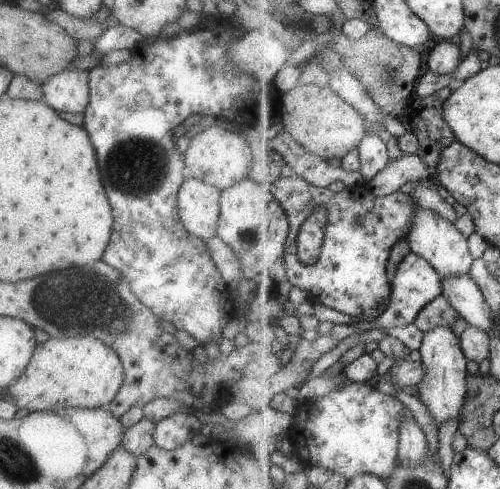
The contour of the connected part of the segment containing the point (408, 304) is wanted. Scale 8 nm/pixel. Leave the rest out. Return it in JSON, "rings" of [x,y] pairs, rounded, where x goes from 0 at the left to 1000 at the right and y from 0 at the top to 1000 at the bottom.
{"rings":[[[822,515],[798,540],[790,571],[782,577],[784,601],[778,628],[752,654],[744,656],[750,671],[778,673],[806,669],[832,656],[846,630],[872,607],[888,599],[884,566],[878,556],[836,517]]]}

